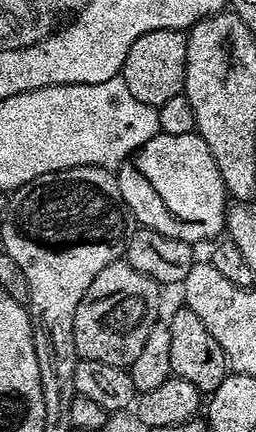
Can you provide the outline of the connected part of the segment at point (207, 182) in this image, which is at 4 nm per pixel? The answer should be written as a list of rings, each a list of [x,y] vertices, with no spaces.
[[[193,132],[182,136],[156,134],[141,150],[137,150],[128,161],[123,162],[115,171],[116,183],[122,192],[122,200],[126,204],[129,215],[136,218],[141,227],[154,232],[162,232],[162,236],[170,236],[174,240],[182,240],[199,244],[207,238],[216,240],[224,230],[224,216],[228,213],[230,195],[224,189],[222,172],[218,172],[218,164],[214,164],[214,156],[210,148],[206,148],[206,140]]]

